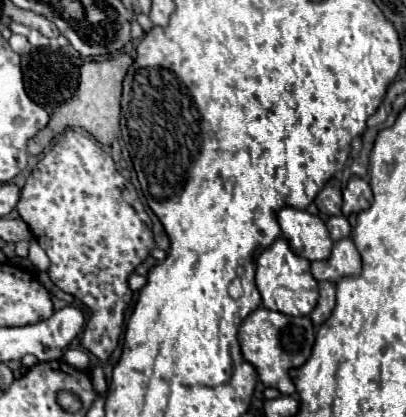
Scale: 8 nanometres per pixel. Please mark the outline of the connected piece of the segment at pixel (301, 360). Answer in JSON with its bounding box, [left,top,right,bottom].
[239,308,315,394]

